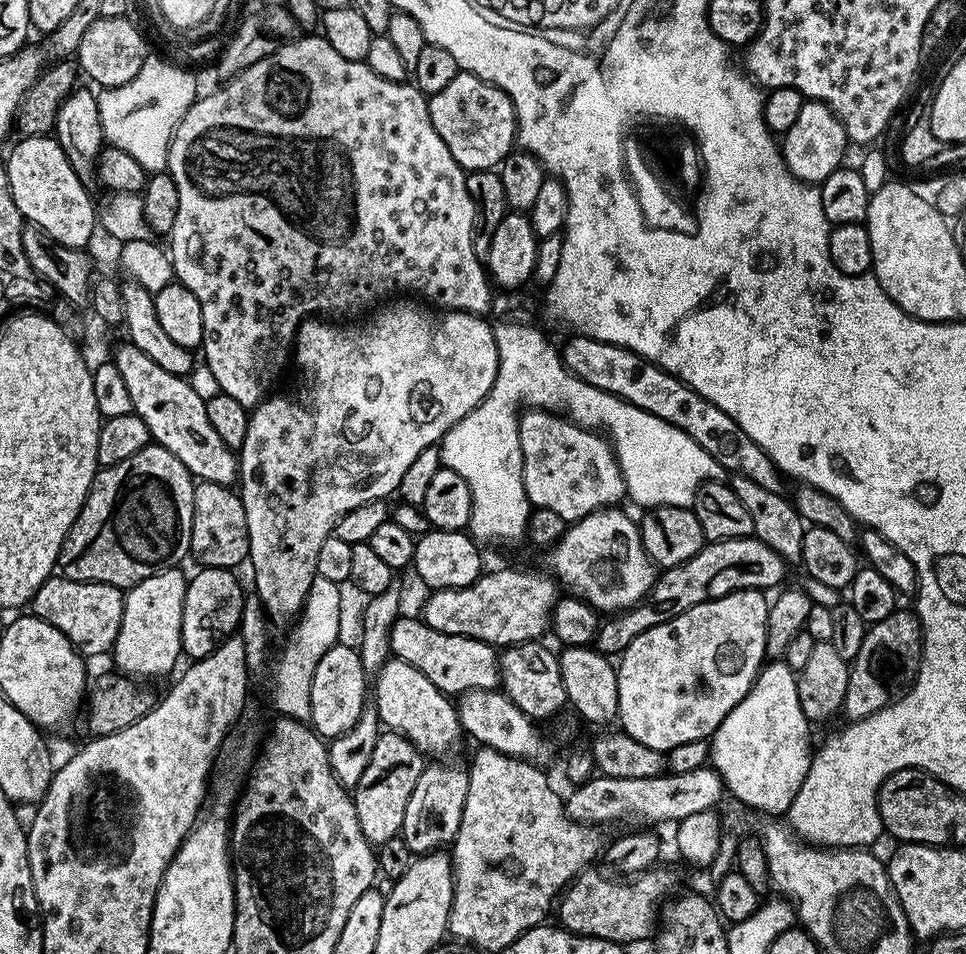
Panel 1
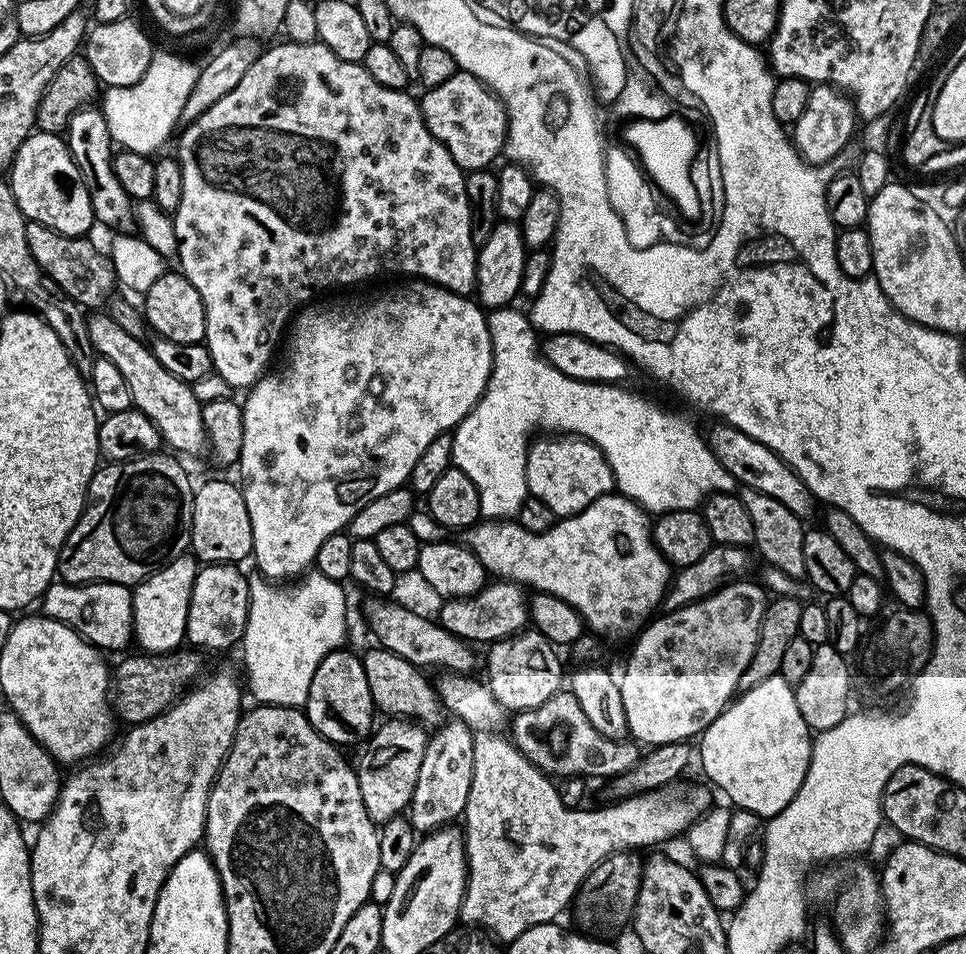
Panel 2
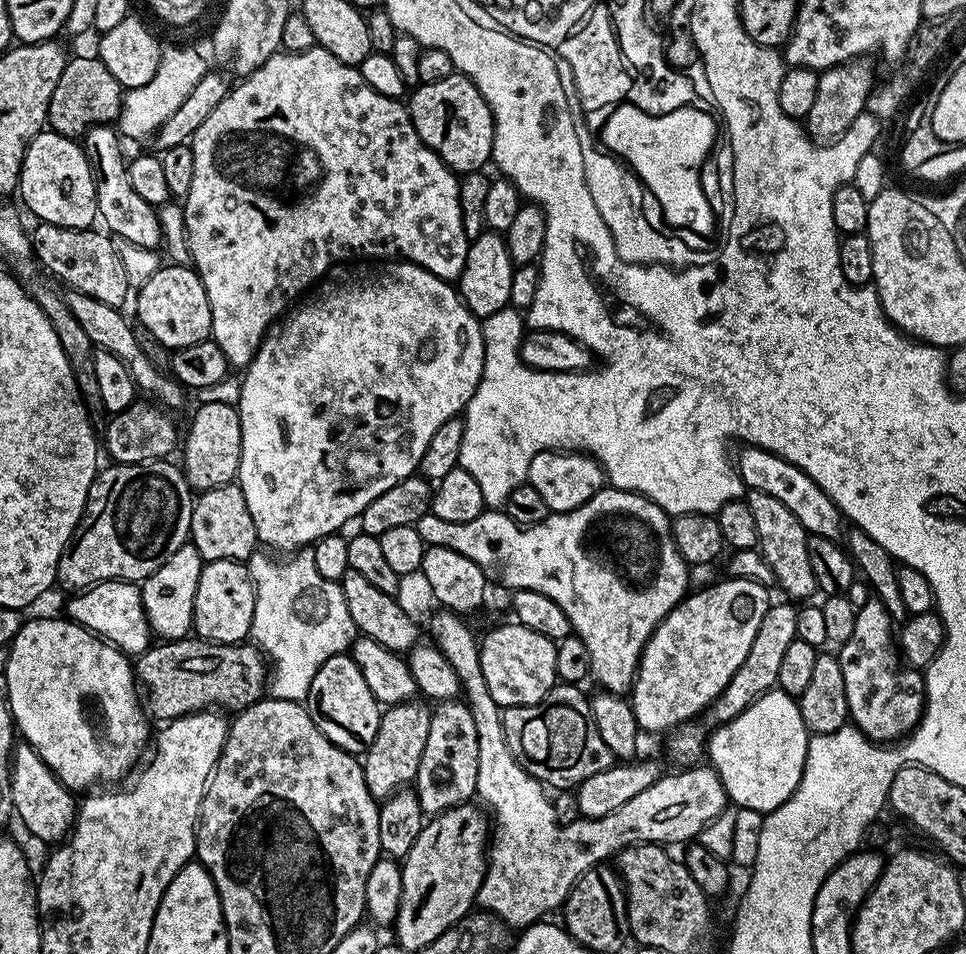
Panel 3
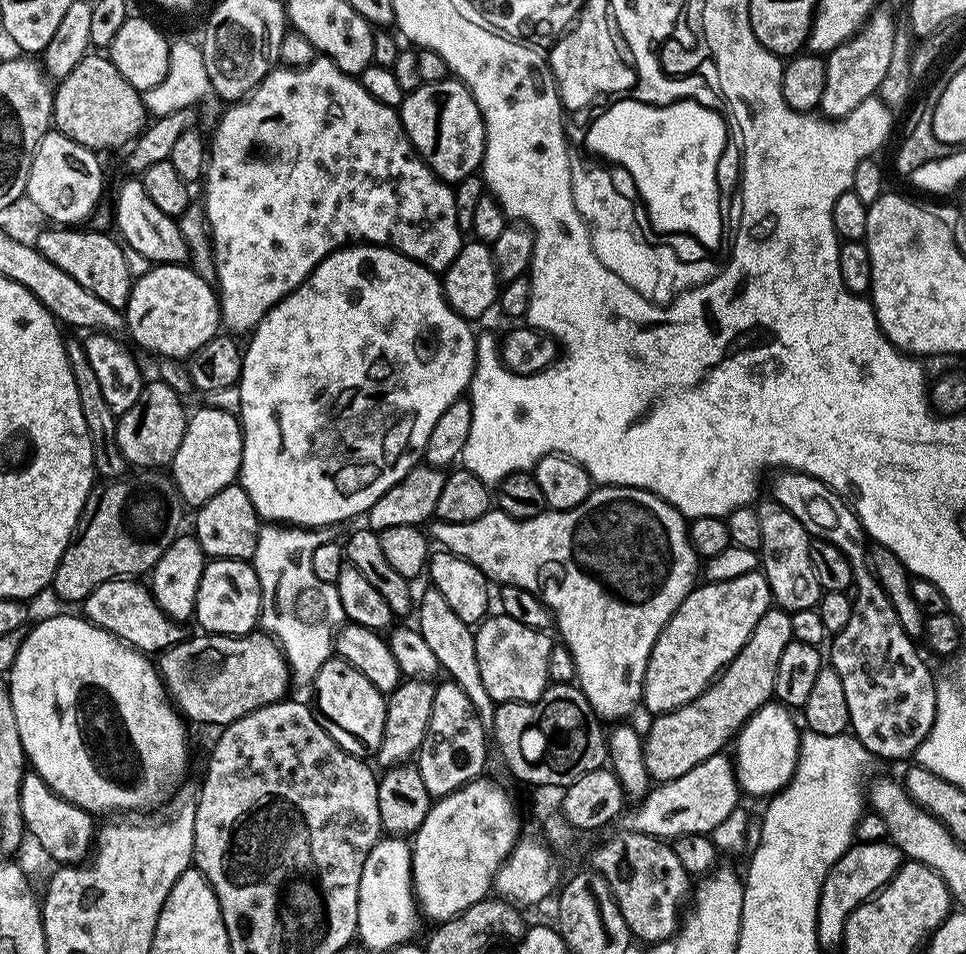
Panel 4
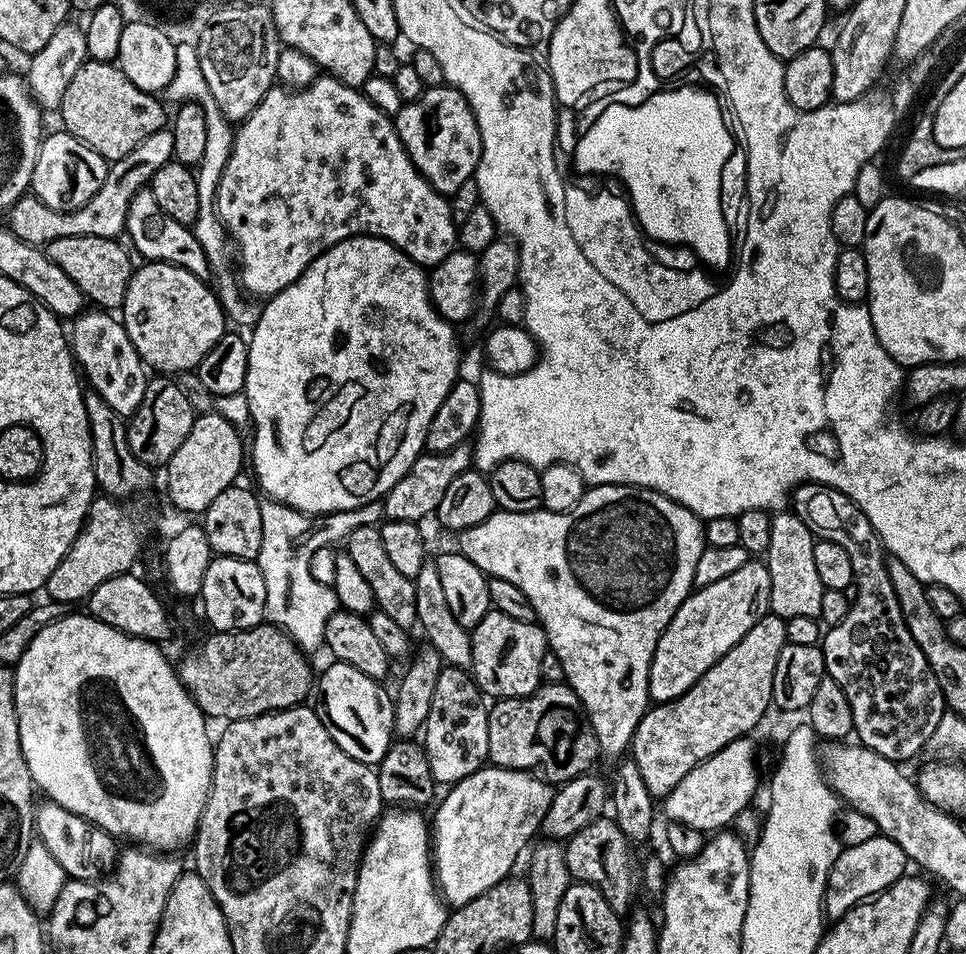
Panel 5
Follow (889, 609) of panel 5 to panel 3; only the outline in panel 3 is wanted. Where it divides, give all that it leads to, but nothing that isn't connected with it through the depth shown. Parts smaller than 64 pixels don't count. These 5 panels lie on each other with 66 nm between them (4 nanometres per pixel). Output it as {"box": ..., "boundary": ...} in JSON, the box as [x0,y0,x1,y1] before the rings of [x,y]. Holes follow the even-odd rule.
{"box":[736,446,924,742],"boundary":[[[755,446],[741,447],[741,452],[736,456],[736,472],[740,480],[745,484],[748,492],[761,492],[778,498],[802,522],[809,536],[825,536],[836,540],[840,532],[840,520],[842,513],[839,506],[821,490],[814,478],[807,476],[802,469],[786,462],[780,456],[767,452],[765,448]],[[870,598],[865,605],[856,609],[854,634],[850,634],[848,641],[839,645],[838,655],[842,678],[846,682],[846,702],[851,723],[869,740],[900,742],[907,738],[924,717],[924,678],[911,666],[900,668],[902,656],[898,651],[897,637],[894,635],[894,621],[880,600]]]}

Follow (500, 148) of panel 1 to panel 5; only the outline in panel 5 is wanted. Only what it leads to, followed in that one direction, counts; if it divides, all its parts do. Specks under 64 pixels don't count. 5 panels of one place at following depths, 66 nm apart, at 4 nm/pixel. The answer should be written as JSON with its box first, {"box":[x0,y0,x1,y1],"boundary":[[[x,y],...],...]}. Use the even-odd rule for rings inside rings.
{"box":[394,88,480,197],"boundary":[[[425,88],[417,100],[404,103],[394,117],[396,133],[416,169],[442,195],[451,197],[462,182],[473,179],[480,161],[478,122],[457,88]]]}

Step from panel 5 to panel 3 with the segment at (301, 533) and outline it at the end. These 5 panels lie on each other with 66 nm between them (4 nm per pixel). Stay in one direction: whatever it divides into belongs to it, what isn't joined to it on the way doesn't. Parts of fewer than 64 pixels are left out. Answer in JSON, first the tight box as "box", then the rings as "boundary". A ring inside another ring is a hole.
{"box":[246,546,358,702],"boundary":[[[305,546],[287,558],[276,558],[280,560],[271,560],[270,557],[263,556],[262,552],[253,552],[252,557],[246,561],[248,573],[252,575],[256,587],[250,636],[270,665],[271,699],[304,702],[310,694],[310,682],[314,682],[314,674],[322,670],[330,657],[347,653],[358,633],[350,618],[350,610],[346,610],[343,587],[337,581],[327,580],[318,574],[311,547]]]}

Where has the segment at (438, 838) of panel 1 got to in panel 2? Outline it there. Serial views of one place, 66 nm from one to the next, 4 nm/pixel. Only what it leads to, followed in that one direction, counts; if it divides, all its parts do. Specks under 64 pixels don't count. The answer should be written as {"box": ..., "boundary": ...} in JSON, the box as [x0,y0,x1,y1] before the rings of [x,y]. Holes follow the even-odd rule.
{"box":[406,719,473,834],"boundary":[[[445,719],[428,737],[426,754],[422,754],[422,766],[418,770],[418,783],[414,786],[412,801],[406,809],[406,817],[416,832],[427,834],[459,821],[464,814],[466,798],[470,798],[470,782],[473,778],[473,730],[461,720]]]}

